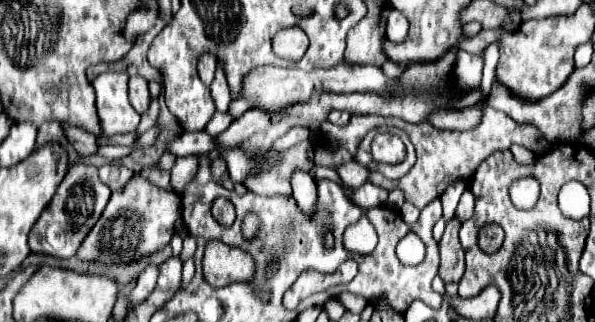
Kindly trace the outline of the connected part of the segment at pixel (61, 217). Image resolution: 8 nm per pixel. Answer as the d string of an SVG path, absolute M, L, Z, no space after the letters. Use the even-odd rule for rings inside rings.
M71 164L67 176L59 184L51 204L43 210L29 234L29 248L37 254L49 254L57 258L75 256L79 244L89 234L91 226L99 220L111 196L111 188L99 180L99 170L93 164Z

